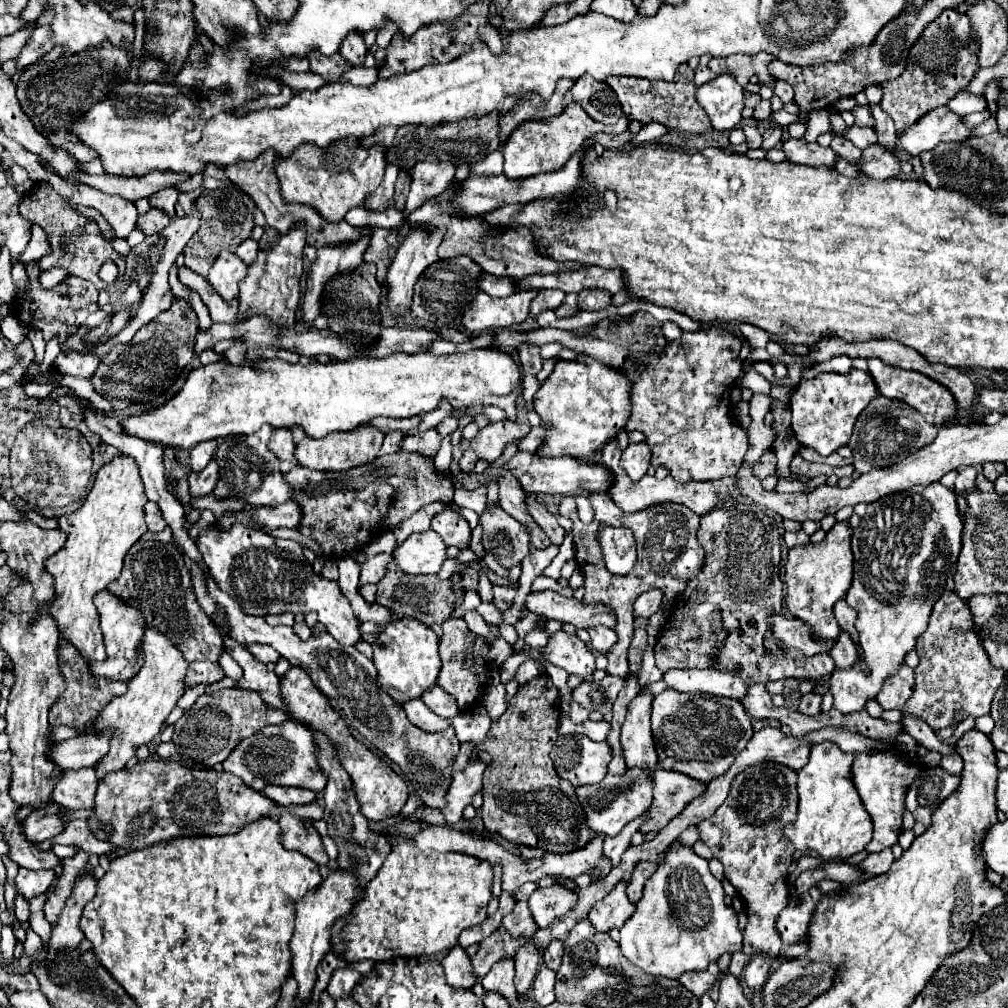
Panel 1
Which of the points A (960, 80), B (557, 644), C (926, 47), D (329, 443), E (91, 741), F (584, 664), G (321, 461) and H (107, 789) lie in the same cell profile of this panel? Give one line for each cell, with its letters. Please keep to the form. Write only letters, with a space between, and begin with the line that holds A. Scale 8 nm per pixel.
A C
B F
D G
E
H

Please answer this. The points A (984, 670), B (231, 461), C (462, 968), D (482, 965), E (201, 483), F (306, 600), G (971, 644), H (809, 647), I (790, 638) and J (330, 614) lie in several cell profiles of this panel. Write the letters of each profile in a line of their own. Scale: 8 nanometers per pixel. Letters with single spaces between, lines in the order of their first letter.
A G
B
C
D
E
F J
H I

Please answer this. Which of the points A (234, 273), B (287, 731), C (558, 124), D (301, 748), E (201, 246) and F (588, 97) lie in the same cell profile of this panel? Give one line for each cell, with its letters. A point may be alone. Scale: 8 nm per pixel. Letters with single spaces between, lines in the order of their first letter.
A
B D
C
E
F

